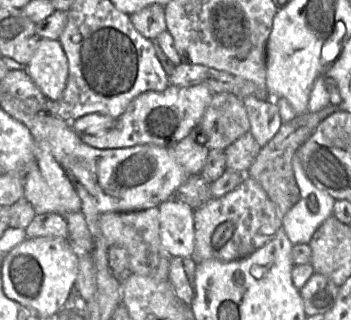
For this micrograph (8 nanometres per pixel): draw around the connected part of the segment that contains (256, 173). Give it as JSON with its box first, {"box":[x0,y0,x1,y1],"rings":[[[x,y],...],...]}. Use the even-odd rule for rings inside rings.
{"box":[247,104,335,217],"rings":[[[328,104],[328,106],[319,111],[306,111],[303,114],[296,115],[288,122],[282,122],[279,130],[273,138],[261,147],[256,159],[248,171],[247,176],[255,179],[263,187],[283,217],[301,198],[300,188],[292,165],[293,156],[319,123],[331,115],[334,110],[335,107]]]}

